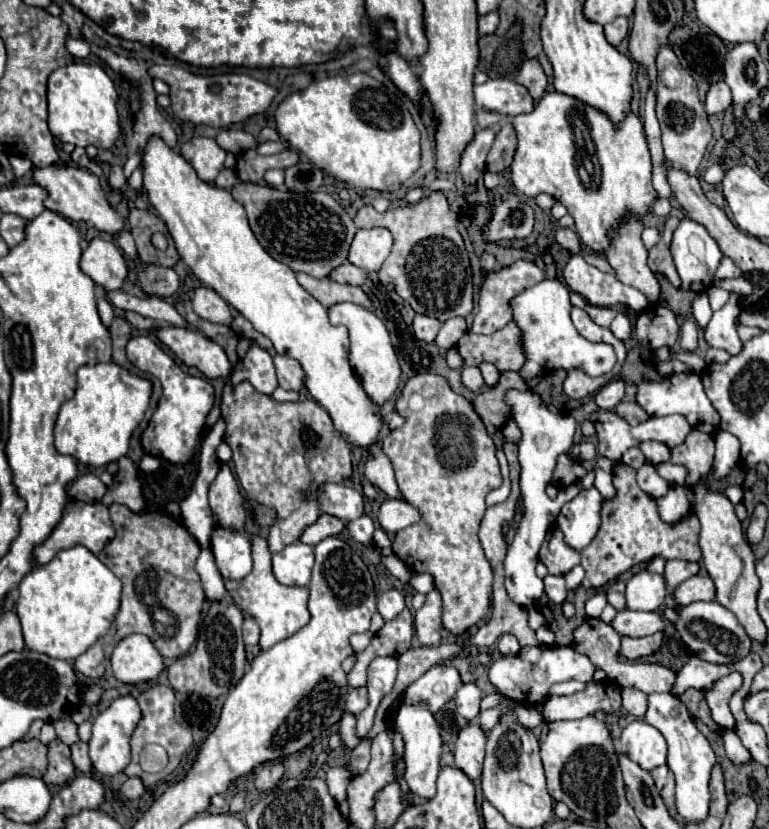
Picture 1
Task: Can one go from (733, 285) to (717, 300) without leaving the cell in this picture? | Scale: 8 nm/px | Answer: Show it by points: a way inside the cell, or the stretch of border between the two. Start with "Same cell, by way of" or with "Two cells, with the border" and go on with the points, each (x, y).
Two cells, with the border (714, 286), (722, 287), (723, 289), (726, 289), (728, 292), (730, 292), (730, 294)

